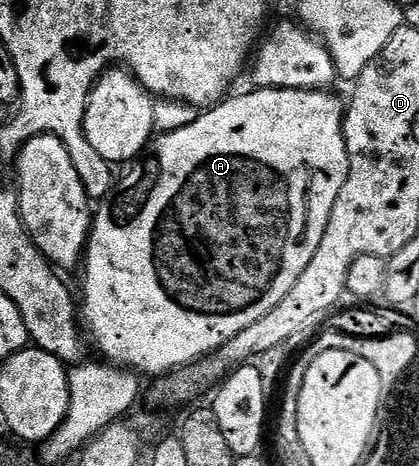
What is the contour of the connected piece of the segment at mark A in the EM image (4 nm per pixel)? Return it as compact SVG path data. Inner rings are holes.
M255 88L250 91L244 96L224 98L214 108L200 111L195 120L189 122L189 126L181 126L181 130L156 135L147 145L145 158L132 163L124 171L128 172L124 174L123 181L120 179L111 192L98 201L81 260L81 324L89 336L91 331L104 361L116 366L124 364L144 377L158 378L202 360L229 342L229 338L265 318L265 314L269 314L269 310L273 310L273 306L277 306L277 302L293 290L297 278L305 274L305 266L313 262L313 254L317 254L317 246L321 246L321 238L325 238L325 226L329 226L333 202L337 202L337 194L341 194L341 186L345 186L345 178L349 174L351 158L343 137L344 101L330 96L330 91L314 88Z

